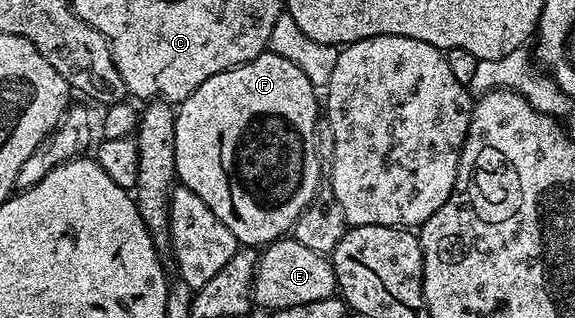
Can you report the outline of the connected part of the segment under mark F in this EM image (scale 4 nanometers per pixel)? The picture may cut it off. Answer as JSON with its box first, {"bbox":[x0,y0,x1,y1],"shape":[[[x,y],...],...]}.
{"bbox":[174,52,322,248],"shape":[[[265,52],[246,64],[235,66],[226,72],[218,72],[218,76],[210,76],[210,80],[198,84],[198,88],[194,88],[194,92],[190,92],[190,96],[184,102],[179,103],[174,124],[174,160],[179,185],[190,188],[190,192],[194,192],[194,196],[198,196],[202,204],[206,204],[210,212],[214,212],[214,216],[218,216],[218,220],[222,220],[222,224],[226,224],[226,228],[234,232],[237,243],[241,247],[263,248],[268,243],[276,241],[277,238],[285,237],[291,231],[292,225],[300,219],[304,209],[310,205],[312,197],[320,186],[322,181],[320,153],[322,150],[318,145],[318,127],[322,122],[322,102],[321,99],[320,102],[316,99],[316,94],[318,94],[317,87],[312,86],[310,80],[306,80],[306,72],[302,72],[298,64],[290,64],[290,60],[282,56]]]}

